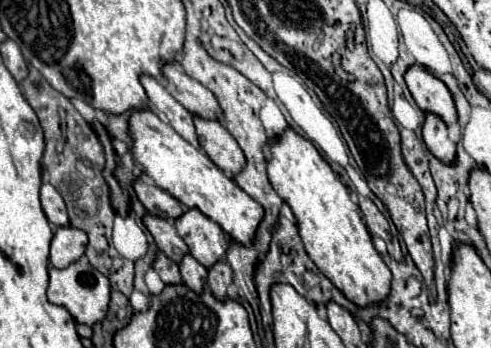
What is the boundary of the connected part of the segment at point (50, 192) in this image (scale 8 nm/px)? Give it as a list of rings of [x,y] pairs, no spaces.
[[[42,182],[40,202],[42,202],[42,210],[44,210],[46,218],[48,218],[52,224],[56,224],[56,226],[68,226],[66,204],[64,204],[62,196],[58,194],[58,190],[56,190],[52,184]]]

